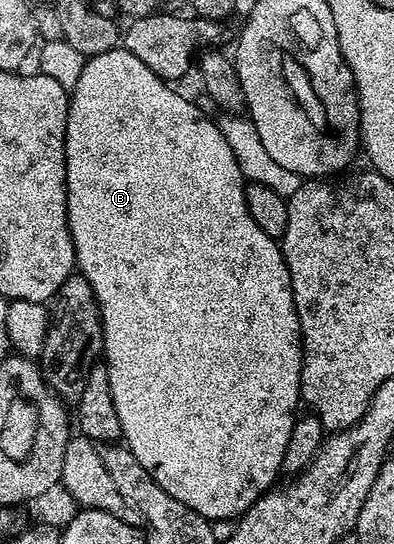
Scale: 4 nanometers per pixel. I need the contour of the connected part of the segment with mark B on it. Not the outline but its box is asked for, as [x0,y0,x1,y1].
[65,48,301,519]

